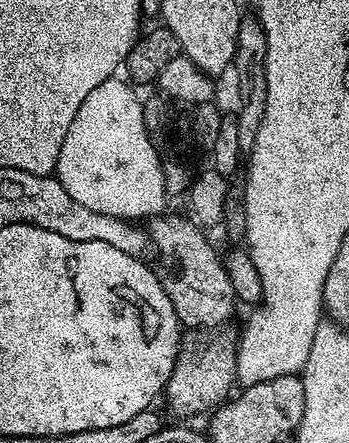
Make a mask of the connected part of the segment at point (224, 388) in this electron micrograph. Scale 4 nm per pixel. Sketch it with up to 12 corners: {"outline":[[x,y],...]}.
{"outline":[[204,326],[183,333],[166,389],[174,415],[229,399],[238,340]]}

